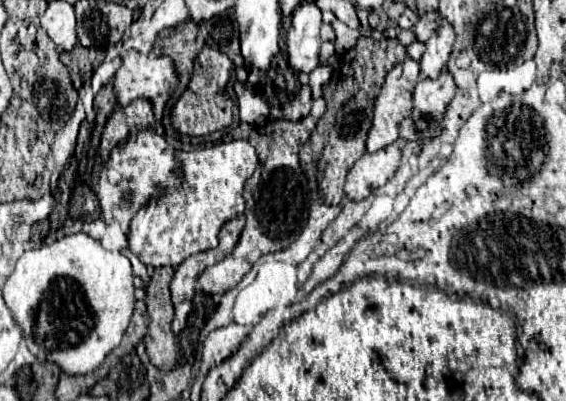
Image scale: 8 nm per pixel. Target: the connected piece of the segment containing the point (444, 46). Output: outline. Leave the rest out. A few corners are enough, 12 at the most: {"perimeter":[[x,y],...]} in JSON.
{"perimeter":[[443,23],[425,43],[421,73],[437,79],[447,65],[455,33]]}

